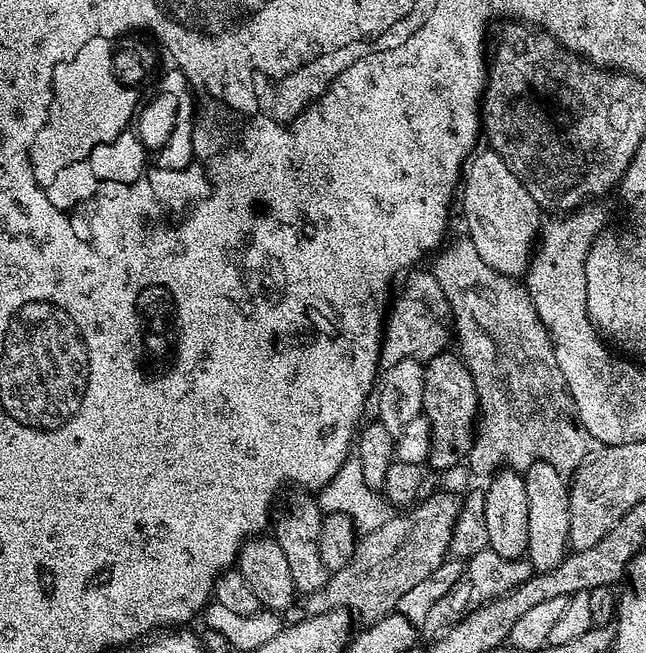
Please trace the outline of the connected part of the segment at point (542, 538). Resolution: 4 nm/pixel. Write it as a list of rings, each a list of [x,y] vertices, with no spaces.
[[[541,460],[531,464],[523,473],[526,486],[526,506],[530,506],[528,525],[530,526],[530,542],[526,559],[538,572],[554,570],[565,556],[569,555],[570,545],[570,510],[568,509],[568,484],[565,473]]]

